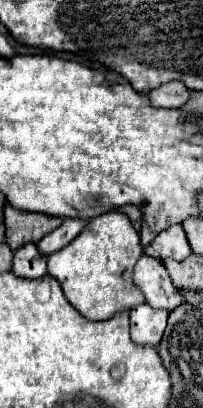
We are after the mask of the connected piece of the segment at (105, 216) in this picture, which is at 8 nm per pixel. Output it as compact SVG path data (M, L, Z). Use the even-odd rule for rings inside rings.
M111 209L89 219L87 227L67 247L51 253L47 257L47 273L59 281L67 301L83 317L99 321L143 303L143 295L131 281L131 269L141 255L143 247L139 245L139 233L129 217L119 209Z

